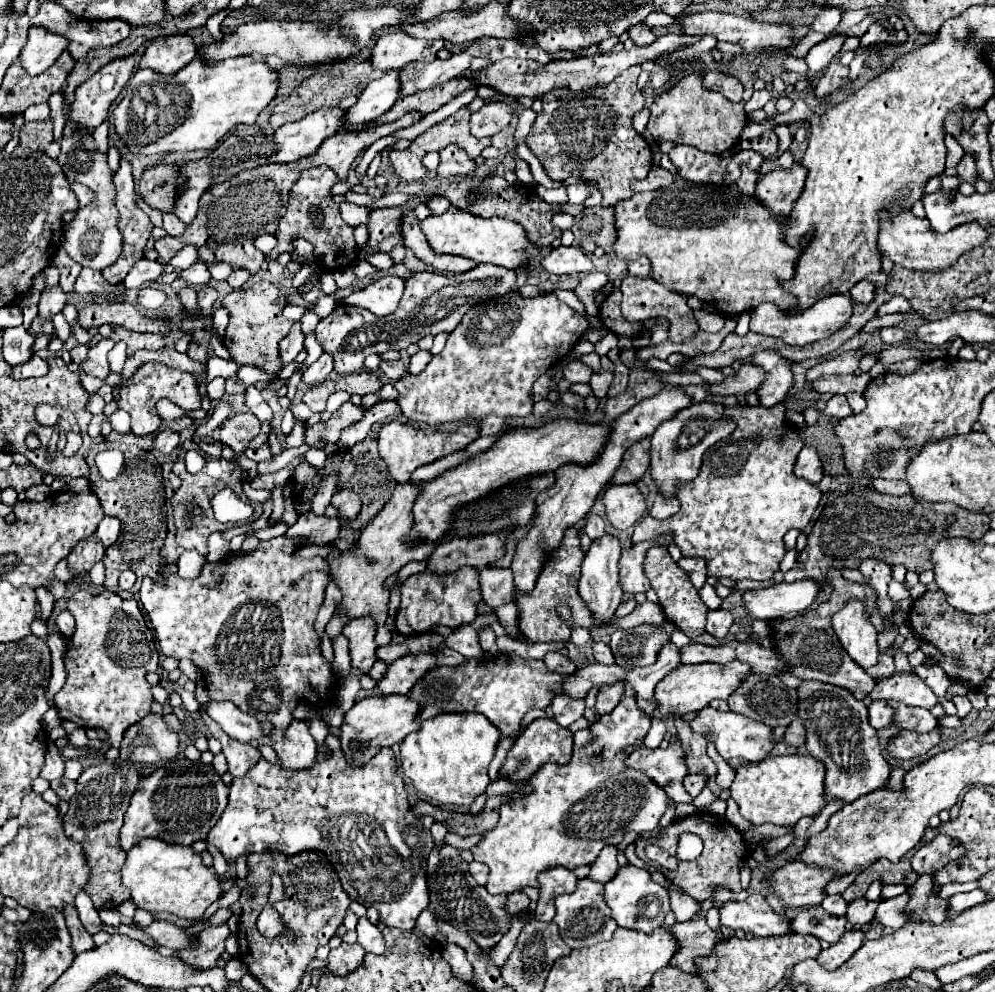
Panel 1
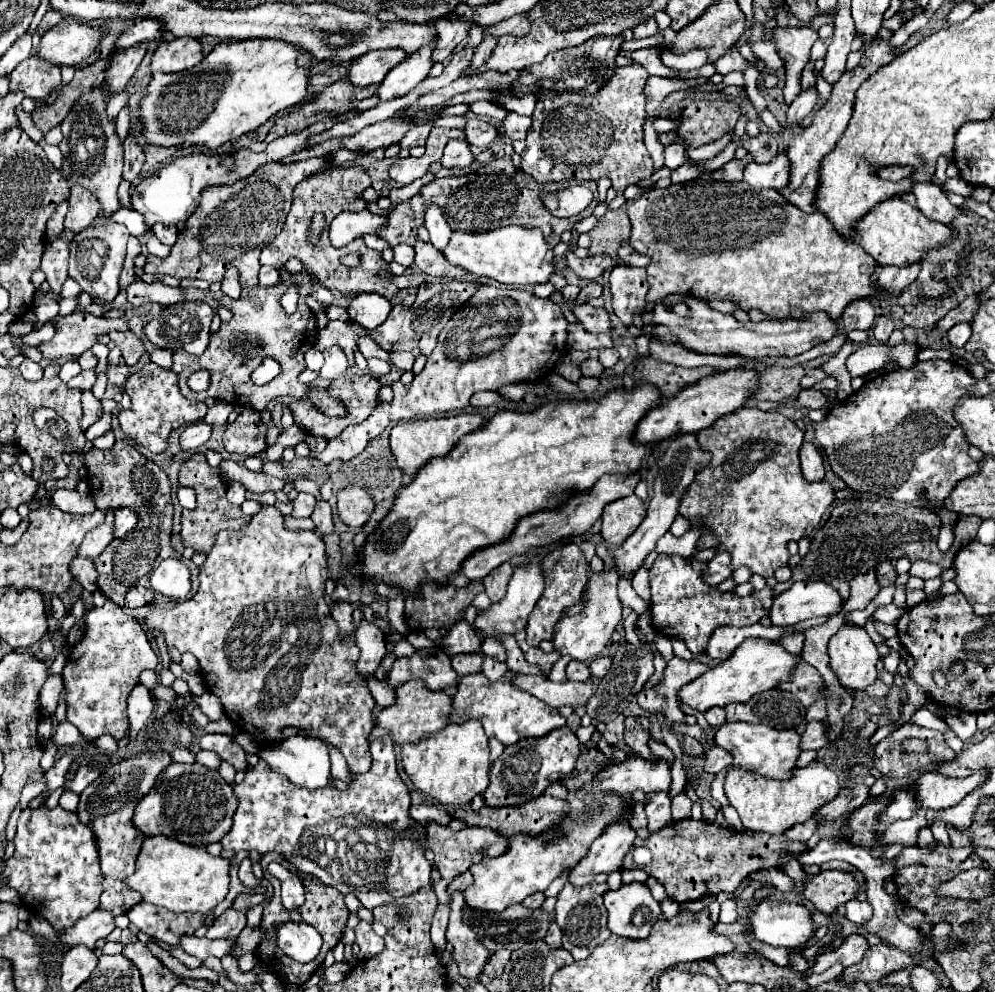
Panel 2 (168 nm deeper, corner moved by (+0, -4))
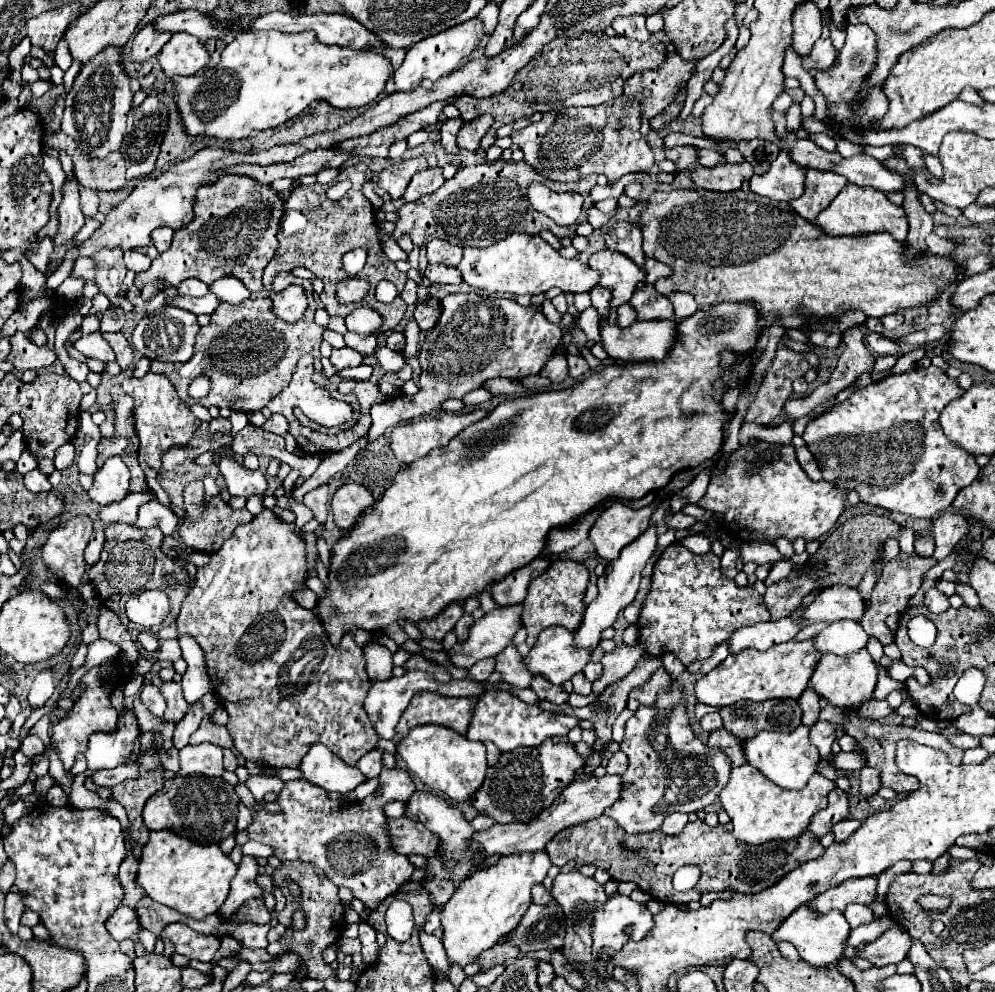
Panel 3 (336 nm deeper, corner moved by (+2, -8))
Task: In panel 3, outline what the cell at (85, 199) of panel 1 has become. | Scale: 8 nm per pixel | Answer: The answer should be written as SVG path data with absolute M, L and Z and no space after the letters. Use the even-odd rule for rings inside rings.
M81 187L81 209L85 217L93 217L97 215L97 207L99 207L99 197L95 189L87 189Z

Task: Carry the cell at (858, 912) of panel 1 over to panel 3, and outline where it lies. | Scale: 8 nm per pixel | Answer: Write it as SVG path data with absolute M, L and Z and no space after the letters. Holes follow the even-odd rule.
M849 905L847 909L845 909L845 919L847 919L847 923L855 929L855 927L859 927L859 925L865 925L865 923L871 923L873 919L875 919L875 915L873 915L873 911L871 911L871 907L867 907L867 905Z

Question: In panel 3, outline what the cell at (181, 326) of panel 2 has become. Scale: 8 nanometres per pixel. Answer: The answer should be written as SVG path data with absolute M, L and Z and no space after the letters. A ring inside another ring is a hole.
M163 307L155 311L153 315L145 315L139 325L133 331L133 345L135 349L147 357L147 359L157 359L157 361L187 361L193 355L193 345L195 345L195 335L199 331L197 317L185 309L179 307Z

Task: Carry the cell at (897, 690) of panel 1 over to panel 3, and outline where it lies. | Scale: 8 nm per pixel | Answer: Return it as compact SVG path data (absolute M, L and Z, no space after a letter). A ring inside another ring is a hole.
M953 735L953 737L949 737L955 745L959 745L959 747L963 747L963 749L975 749L975 747L979 747L979 737L973 737L973 735Z

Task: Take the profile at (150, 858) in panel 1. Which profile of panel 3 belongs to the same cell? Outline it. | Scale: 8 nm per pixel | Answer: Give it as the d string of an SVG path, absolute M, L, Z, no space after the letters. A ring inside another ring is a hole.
M151 831L139 861L137 883L153 901L191 915L193 919L203 919L219 911L229 895L229 881L235 873L237 865L221 851L219 845L197 845L175 835L175 831Z

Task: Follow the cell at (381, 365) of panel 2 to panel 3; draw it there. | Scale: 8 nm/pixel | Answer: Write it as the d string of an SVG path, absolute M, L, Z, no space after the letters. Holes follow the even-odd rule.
M347 331L343 337L345 337L345 345L347 347L357 349L365 357L369 357L375 351L375 345L377 345L377 337L375 335L359 335L359 333Z

